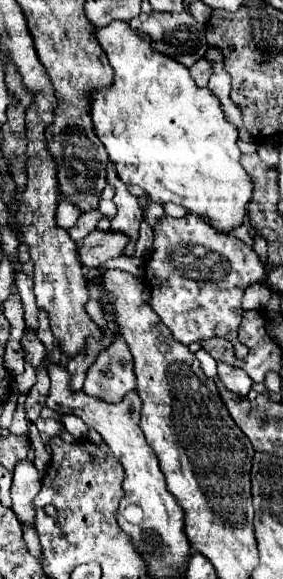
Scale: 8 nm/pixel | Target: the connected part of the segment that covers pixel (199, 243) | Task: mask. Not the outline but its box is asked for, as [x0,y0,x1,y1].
[143,215,265,345]

